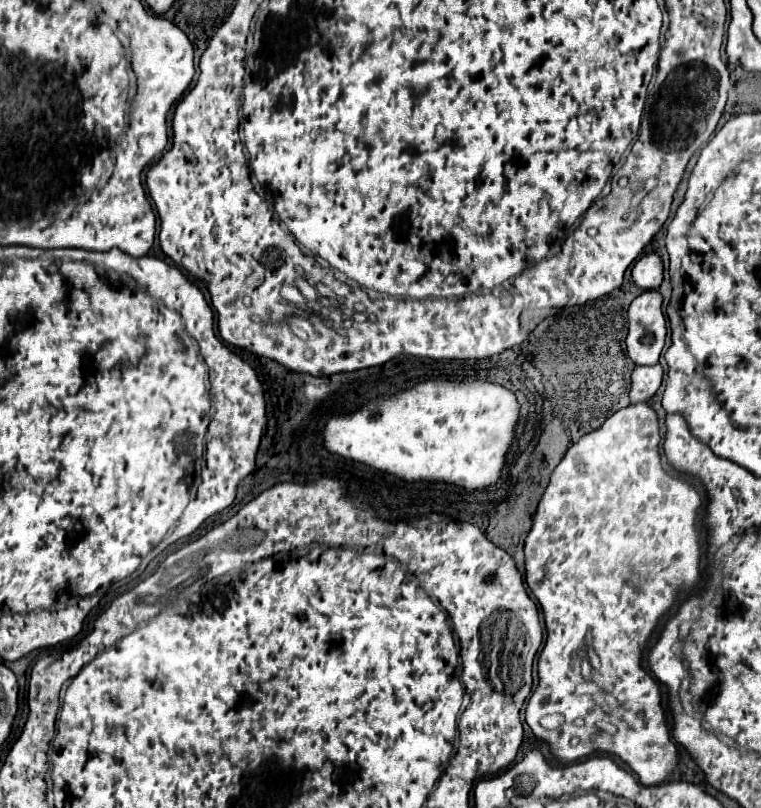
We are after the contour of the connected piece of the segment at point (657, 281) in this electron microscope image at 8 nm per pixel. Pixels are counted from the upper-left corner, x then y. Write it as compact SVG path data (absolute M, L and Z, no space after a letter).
M647 253L643 255L633 271L631 271L631 277L635 281L637 287L641 289L657 289L663 281L663 263L661 263L661 257L657 253Z

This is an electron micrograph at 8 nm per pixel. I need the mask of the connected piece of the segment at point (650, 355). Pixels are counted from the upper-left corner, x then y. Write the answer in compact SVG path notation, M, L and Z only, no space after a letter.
M643 291L633 299L627 311L629 335L627 355L635 365L655 365L665 347L666 316L661 311L659 291Z

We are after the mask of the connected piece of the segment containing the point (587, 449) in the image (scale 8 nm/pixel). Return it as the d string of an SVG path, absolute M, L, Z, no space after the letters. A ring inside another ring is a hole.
M635 403L635 405L627 405L619 411L615 411L599 429L595 429L595 431L583 435L579 441L575 441L567 449L561 463L553 469L551 481L549 481L549 485L547 485L547 489L545 489L545 493L543 493L539 505L537 505L537 511L535 511L535 517L533 517L533 527L531 527L531 531L525 539L525 581L527 581L529 589L533 591L535 599L539 601L539 605L541 605L541 611L543 611L543 617L545 617L545 627L547 627L547 641L545 641L545 647L543 647L543 651L539 655L539 663L537 663L539 685L527 701L525 715L527 715L527 725L531 727L535 737L547 743L551 755L557 761L571 763L571 761L579 761L579 759L585 759L585 757L591 757L591 755L597 755L597 753L607 753L607 755L613 753L613 755L621 757L639 775L641 783L645 783L645 785L659 785L675 773L677 763L679 763L679 753L677 753L675 741L669 735L665 711L659 703L661 701L661 689L659 689L657 681L653 681L653 677L643 669L641 657L643 657L643 651L647 649L649 639L651 639L651 631L653 631L651 623L657 623L657 621L661 621L663 615L667 615L667 611L671 609L677 593L689 591L689 589L693 589L691 583L697 585L701 581L701 541L699 541L699 527L697 527L699 503L701 503L699 493L695 491L695 487L691 483L687 483L679 475L669 475L663 469L661 459L659 459L657 413L647 403ZM673 559L677 561L677 569L671 569ZM587 631L593 631L593 647L601 647L601 649L609 647L607 649L607 667L609 668L601 667L601 671L593 671L593 679L583 683L581 673L573 671L569 663L571 663L571 653L585 639Z

